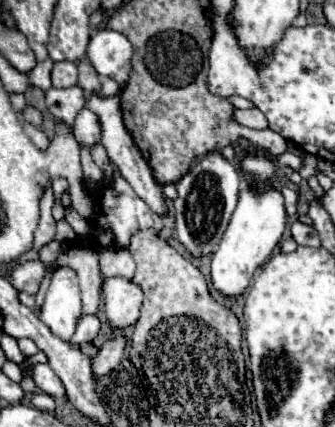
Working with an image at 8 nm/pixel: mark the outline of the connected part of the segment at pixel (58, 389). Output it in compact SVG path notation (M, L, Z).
M38 363L32 367L32 375L34 375L34 381L36 381L36 387L42 389L44 393L52 395L54 399L62 399L66 393L64 393L64 385L62 381L58 379L58 375L50 369L50 365L46 363Z

